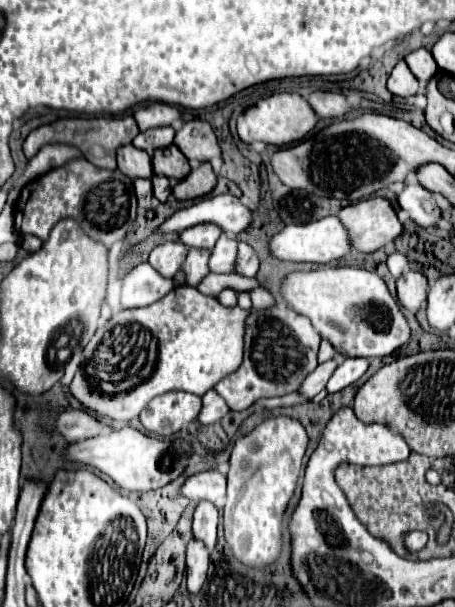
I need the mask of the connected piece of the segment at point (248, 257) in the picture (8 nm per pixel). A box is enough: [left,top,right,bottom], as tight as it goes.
[237,243,259,277]

